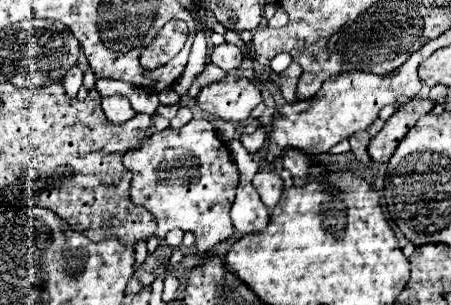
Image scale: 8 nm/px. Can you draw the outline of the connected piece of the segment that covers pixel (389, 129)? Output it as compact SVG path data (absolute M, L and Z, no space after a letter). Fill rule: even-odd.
M411 98L407 104L401 104L399 110L385 122L381 132L371 140L371 158L375 162L387 162L399 146L399 140L403 140L403 136L415 126L415 122L433 106L435 102L429 98Z

